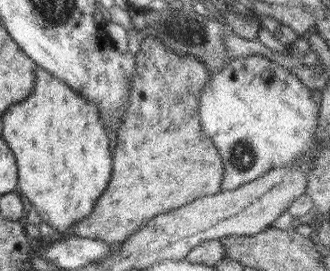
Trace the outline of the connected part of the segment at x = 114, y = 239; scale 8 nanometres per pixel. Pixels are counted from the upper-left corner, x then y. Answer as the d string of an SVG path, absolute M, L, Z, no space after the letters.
M145 37L136 53L137 75L133 77L129 109L117 129L117 144L113 151L113 175L109 187L97 199L89 217L77 221L68 233L101 240L105 243L123 243L129 235L139 231L147 221L159 214L184 207L194 199L221 192L223 159L213 141L203 133L199 121L198 98L208 85L212 72L197 57L181 55L168 49L156 37Z

